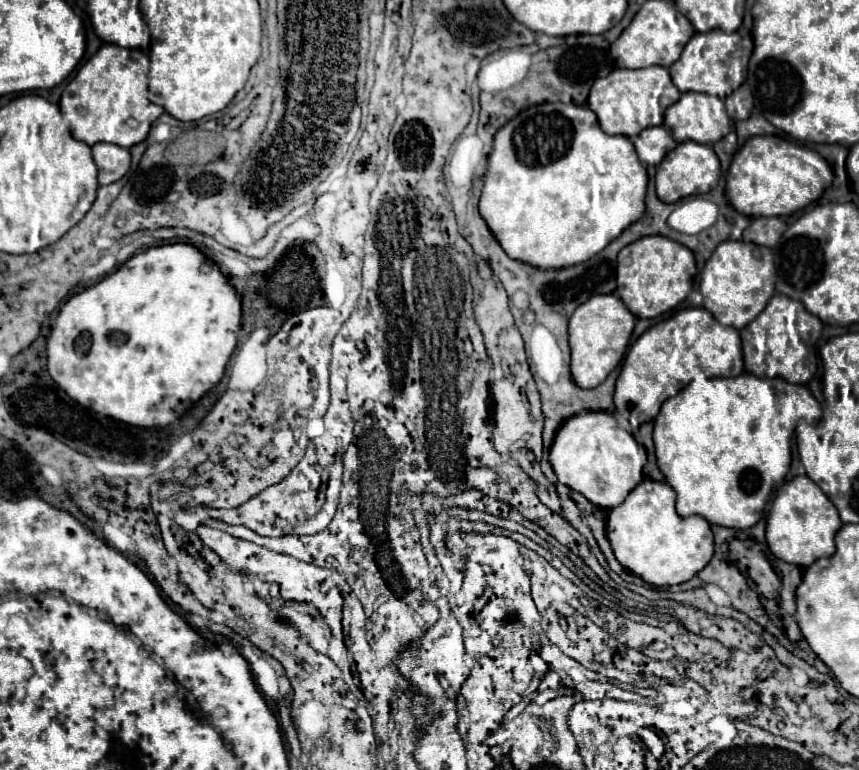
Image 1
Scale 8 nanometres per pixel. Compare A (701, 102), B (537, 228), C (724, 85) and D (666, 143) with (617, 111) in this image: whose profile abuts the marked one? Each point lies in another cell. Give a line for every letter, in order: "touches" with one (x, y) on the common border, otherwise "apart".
A: touches (669, 107)
B: touches (600, 125)
C: touches (672, 81)
D: touches (647, 127)

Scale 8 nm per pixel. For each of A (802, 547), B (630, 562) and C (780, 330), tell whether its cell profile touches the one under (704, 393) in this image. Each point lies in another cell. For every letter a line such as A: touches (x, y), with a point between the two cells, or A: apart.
A: touches (774, 493)
B: touches (678, 512)
C: touches (776, 377)

